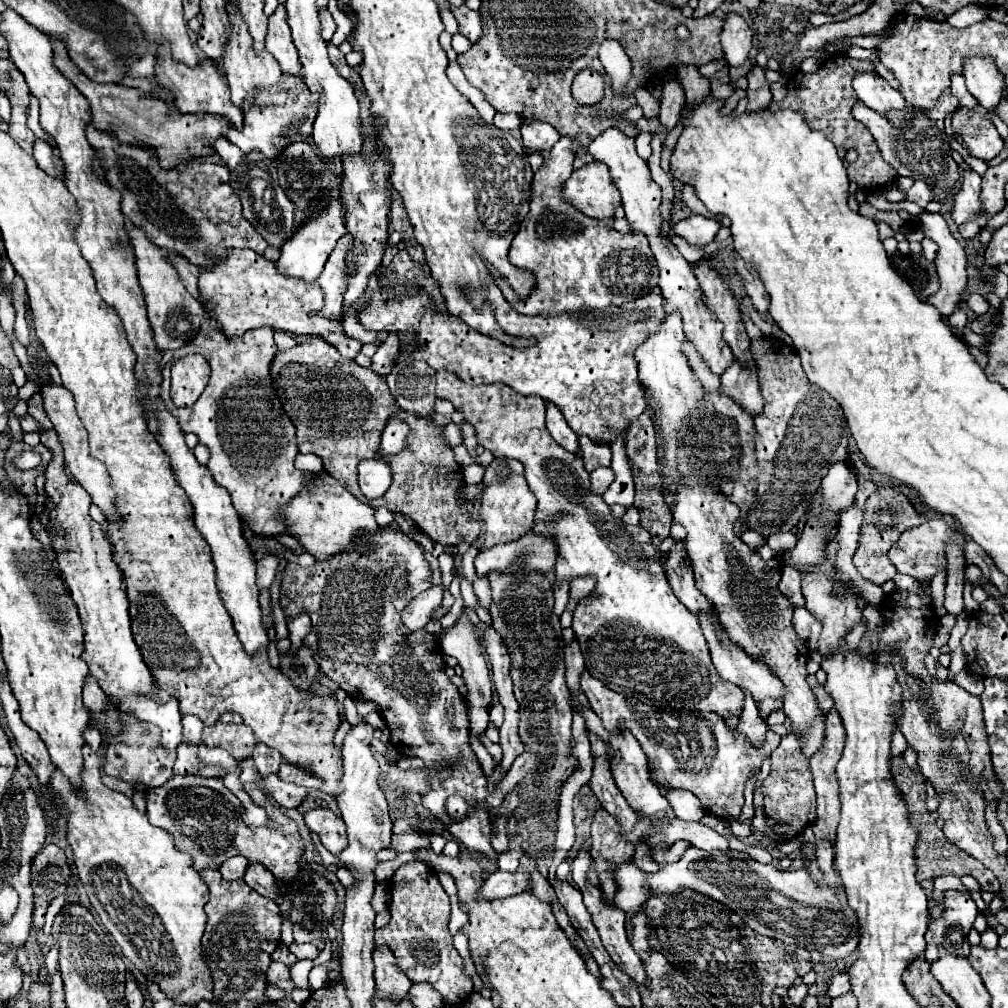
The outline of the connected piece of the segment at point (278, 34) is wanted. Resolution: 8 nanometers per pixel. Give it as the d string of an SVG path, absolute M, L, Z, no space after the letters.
M279 4L277 10L273 12L273 16L269 16L269 32L265 38L265 48L279 62L283 72L287 72L295 78L303 78L303 74L301 74L303 66L299 62L299 54L297 54L293 38L291 38L291 30L287 24L287 12L285 12L283 4Z

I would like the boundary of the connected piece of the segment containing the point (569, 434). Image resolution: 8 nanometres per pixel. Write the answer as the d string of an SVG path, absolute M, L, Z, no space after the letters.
M545 402L547 408L547 430L549 434L569 452L579 456L579 438L575 436L575 432L569 428L569 424L565 422L561 410L557 410L555 406L551 406L549 402Z

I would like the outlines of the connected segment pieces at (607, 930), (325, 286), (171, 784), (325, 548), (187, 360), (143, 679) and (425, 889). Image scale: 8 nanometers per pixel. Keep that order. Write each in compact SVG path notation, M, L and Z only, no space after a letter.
M581 848L579 854L577 854L577 858L575 858L573 864L571 864L571 878L573 878L575 886L577 886L577 888L581 890L581 894L583 894L583 900L585 900L585 906L587 906L591 918L593 918L593 924L597 926L597 930L599 930L599 934L601 934L603 946L607 948L607 952L611 954L611 958L619 964L619 968L621 968L625 974L629 974L629 976L631 976L635 982L639 982L639 984L647 984L647 974L645 974L645 970L643 970L643 962L641 962L639 956L633 952L631 944L627 942L627 936L625 936L625 912L619 910L617 906L613 906L611 902L607 902L607 898L603 896L603 892L587 882L585 874L587 874L589 866L591 866L591 856L589 856L589 852L585 852L585 850Z
M345 234L337 240L337 246L333 248L325 268L323 268L323 274L319 276L319 288L323 290L323 296L325 296L325 306L315 312L317 316L323 316L323 318L329 318L333 322L339 322L341 320L341 302L343 302L343 290L345 290L345 256L347 256L347 250L351 248L351 236Z
M173 776L163 786L147 788L145 802L147 802L147 816L153 826L167 830L173 840L175 848L189 854L193 858L195 870L205 870L223 864L223 858L231 858L241 854L251 858L253 862L261 862L275 878L295 878L295 870L299 870L299 850L303 850L301 836L297 832L297 824L289 820L281 810L271 806L267 794L259 784L245 784L247 794L267 806L267 814L279 822L279 830L251 830L243 826L241 820L241 806L235 794L231 794L219 778L203 778L203 776Z
M327 472L315 474L313 476L315 490L299 494L299 498L293 498L291 506L287 506L287 522L291 522L291 536L295 536L307 552L311 552L317 560L329 558L335 552L341 552L347 548L351 538L365 534L365 532L375 532L377 522L373 518L373 508L359 502L349 490L341 488L339 494L339 482L331 478Z
M203 356L179 358L171 368L171 398L175 406L193 406L207 386L209 364Z
M41 430L41 444L53 450L53 458L45 470L45 492L55 502L53 508L53 524L61 530L61 538L57 540L55 552L75 554L75 556L57 556L57 564L61 570L61 578L71 592L71 598L75 606L79 608L81 626L85 632L83 642L83 660L89 666L89 672L99 680L99 686L109 698L115 698L119 702L119 710L123 714L129 714L141 722L151 722L161 730L161 746L163 750L177 750L177 746L183 742L183 730L181 730L181 712L179 702L171 696L169 702L161 704L153 696L157 690L155 678L151 668L145 664L143 654L139 646L133 640L131 632L131 618L129 618L129 600L125 594L123 574L113 562L111 546L103 538L103 532L99 524L89 516L89 504L91 496L85 492L85 488L75 482L65 472L65 460L63 460L63 448L55 434L55 430Z
M407 862L393 874L391 922L375 932L375 942L385 944L411 982L429 982L447 1004L459 1004L473 992L473 980L463 972L465 964L453 946L449 932L451 902L435 872L423 862Z

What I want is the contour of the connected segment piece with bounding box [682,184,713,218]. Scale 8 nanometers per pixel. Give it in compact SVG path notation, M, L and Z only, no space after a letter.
M684 184L682 191L683 201L691 209L693 213L703 215L705 217L713 217L710 212L705 208L704 204L699 200L694 192L694 189L689 184Z

